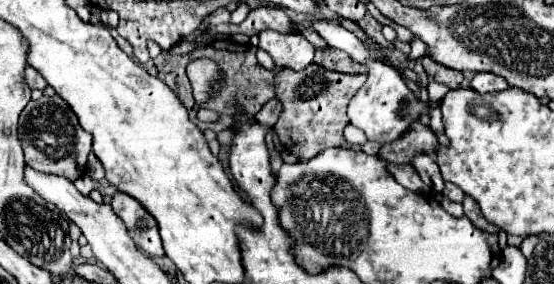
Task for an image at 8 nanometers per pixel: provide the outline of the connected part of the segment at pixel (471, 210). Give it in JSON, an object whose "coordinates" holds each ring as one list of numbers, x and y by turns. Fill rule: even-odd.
{"coordinates":[[465,195,465,199,463,199,463,209,465,209,465,215,475,223,475,227,479,227,483,231,489,231,489,233,499,231,493,223,487,223,487,219,483,219,483,213,479,211,479,205,469,195]]}

